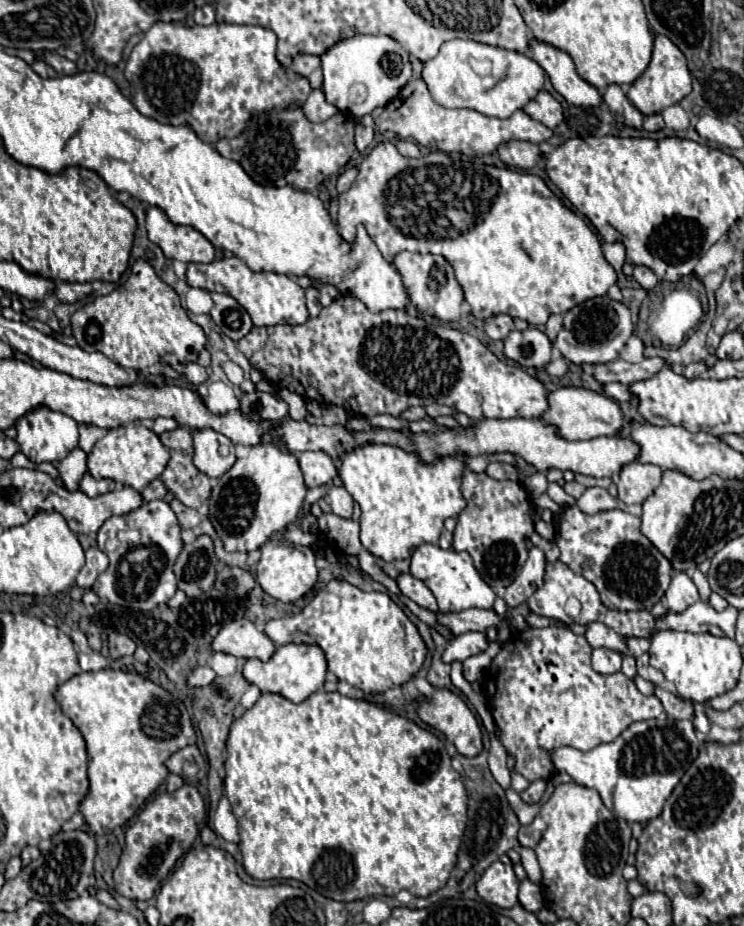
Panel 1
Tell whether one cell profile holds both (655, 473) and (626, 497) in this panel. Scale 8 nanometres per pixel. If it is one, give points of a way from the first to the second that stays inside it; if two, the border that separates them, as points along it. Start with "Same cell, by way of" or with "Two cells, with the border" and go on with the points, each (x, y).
Same cell, by way of (644, 491)

